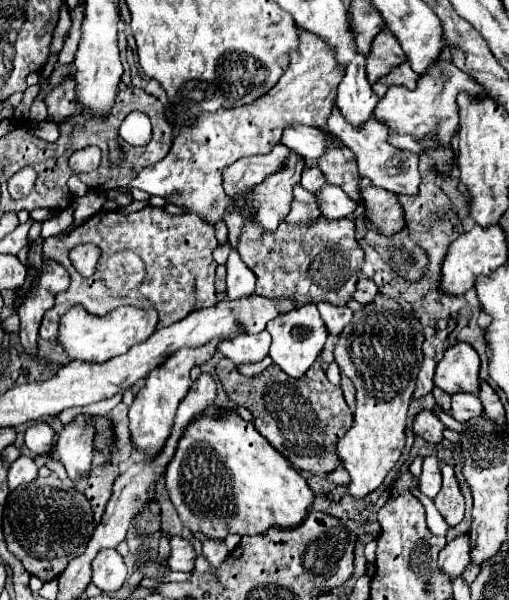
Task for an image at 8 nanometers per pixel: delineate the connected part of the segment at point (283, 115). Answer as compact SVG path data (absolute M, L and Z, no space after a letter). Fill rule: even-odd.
M299 31L299 39L299 49L293 51L289 67L273 91L265 93L257 103L249 103L249 107L201 113L195 123L179 129L169 153L161 161L145 167L145 171L133 179L135 187L149 195L161 195L163 199L173 201L185 213L195 213L209 225L223 221L227 207L235 203L223 189L225 167L241 157L269 153L281 143L281 133L291 123L311 121L311 125L317 127L327 123L337 83L341 81L341 69L335 65L333 53L329 53L317 35Z

